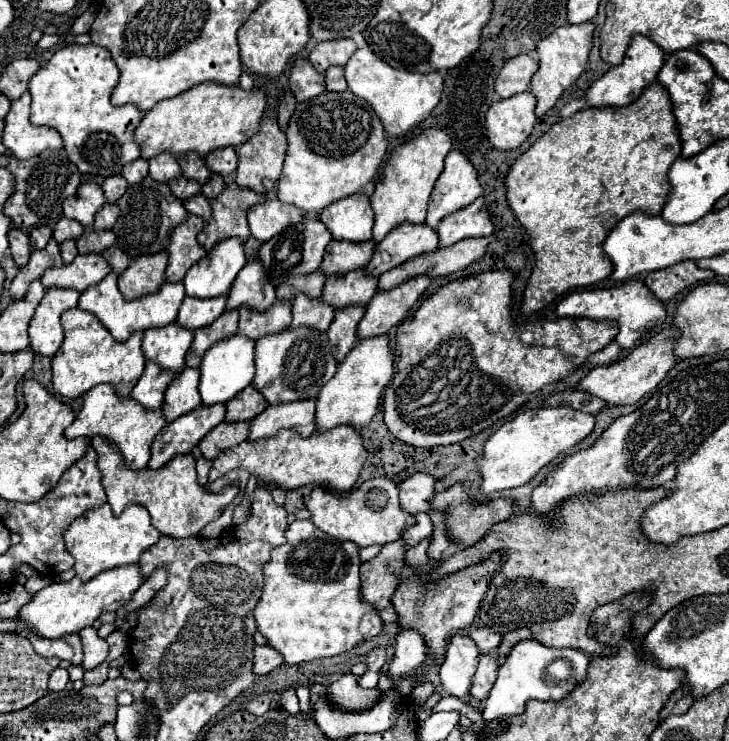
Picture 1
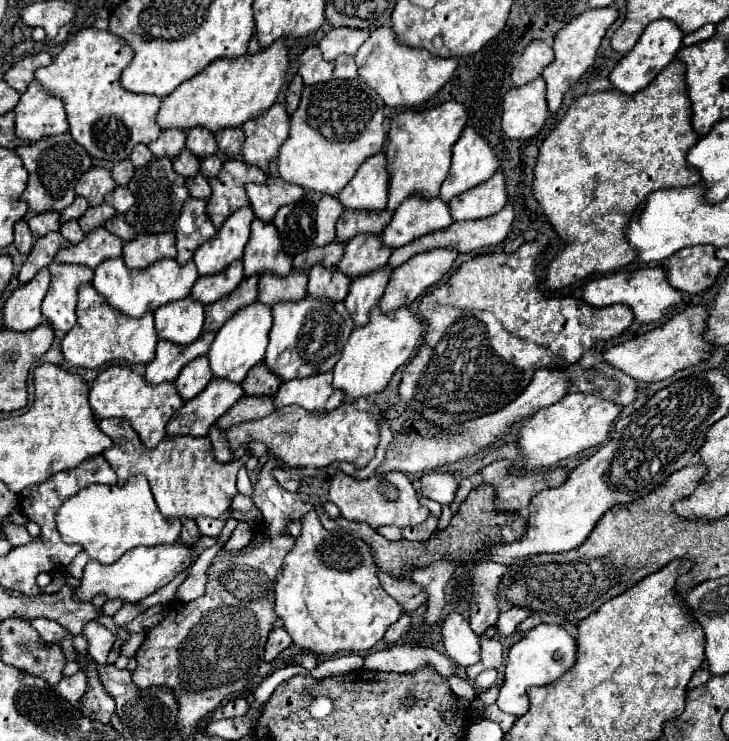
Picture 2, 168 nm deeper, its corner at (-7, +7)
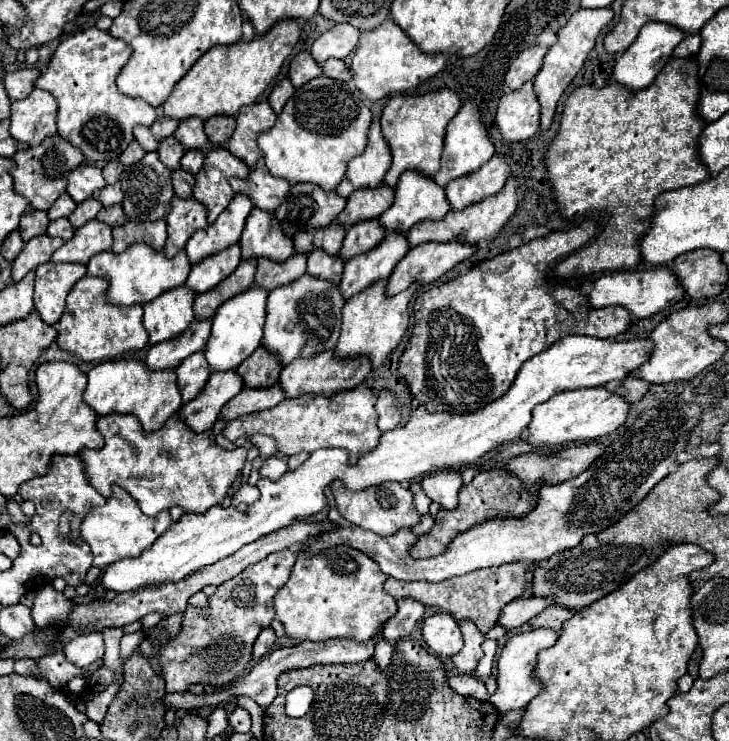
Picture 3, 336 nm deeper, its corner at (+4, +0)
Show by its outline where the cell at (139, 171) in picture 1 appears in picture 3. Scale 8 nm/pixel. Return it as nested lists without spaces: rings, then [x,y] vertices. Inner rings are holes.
[[[132,140],[132,144],[128,144],[128,148],[120,154],[120,162],[124,164],[124,166],[132,166],[132,164],[136,164],[136,162],[140,162],[142,158],[144,158],[144,150],[140,148],[140,144],[136,142],[136,140]]]

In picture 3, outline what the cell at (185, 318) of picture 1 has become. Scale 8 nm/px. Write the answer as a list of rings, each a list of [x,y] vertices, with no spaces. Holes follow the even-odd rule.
[[[234,244],[232,248],[226,248],[224,252],[216,256],[208,256],[208,260],[202,260],[200,264],[192,266],[190,276],[186,280],[186,288],[190,288],[194,294],[204,294],[214,288],[214,284],[220,284],[220,280],[228,278],[240,264],[240,246]]]

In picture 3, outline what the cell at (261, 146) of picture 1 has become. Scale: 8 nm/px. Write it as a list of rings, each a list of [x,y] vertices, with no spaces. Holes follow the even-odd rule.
[[[258,102],[252,106],[244,106],[236,116],[236,130],[228,140],[228,150],[248,164],[250,170],[256,168],[260,158],[260,148],[256,138],[262,132],[268,132],[276,122],[276,114],[268,102]]]

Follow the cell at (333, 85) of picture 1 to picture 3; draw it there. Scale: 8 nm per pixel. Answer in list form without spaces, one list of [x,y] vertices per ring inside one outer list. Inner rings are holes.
[[[330,58],[324,62],[324,76],[328,78],[334,78],[334,80],[342,80],[342,82],[348,82],[350,80],[350,70],[346,68],[346,62],[344,60],[338,60],[338,58]]]

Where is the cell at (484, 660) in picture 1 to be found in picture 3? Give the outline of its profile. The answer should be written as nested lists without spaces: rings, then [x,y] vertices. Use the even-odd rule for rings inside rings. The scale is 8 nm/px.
[[[462,622],[460,630],[464,636],[464,648],[460,654],[456,654],[452,658],[452,662],[460,674],[472,674],[476,670],[480,658],[484,656],[484,652],[482,652],[484,634],[478,632],[478,628],[472,622]]]

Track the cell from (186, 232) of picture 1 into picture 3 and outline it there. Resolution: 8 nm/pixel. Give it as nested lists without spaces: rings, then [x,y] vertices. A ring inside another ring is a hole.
[[[174,196],[172,210],[166,216],[166,224],[168,238],[164,246],[164,254],[166,258],[174,258],[186,246],[188,238],[194,232],[204,230],[208,226],[206,208],[194,198],[180,200],[178,196]]]

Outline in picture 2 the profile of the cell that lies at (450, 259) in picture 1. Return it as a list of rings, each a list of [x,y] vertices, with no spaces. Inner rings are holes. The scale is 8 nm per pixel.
[[[507,203],[499,213],[491,215],[491,217],[483,217],[483,219],[475,219],[475,221],[453,221],[447,229],[441,229],[439,233],[423,235],[423,237],[415,239],[415,241],[411,241],[411,243],[395,249],[393,255],[391,255],[389,265],[395,269],[395,267],[403,265],[407,259],[411,259],[413,255],[423,253],[423,251],[427,251],[427,249],[435,249],[435,247],[455,249],[455,251],[459,251],[459,253],[469,253],[469,251],[475,251],[475,249],[479,249],[479,247],[497,245],[497,243],[501,243],[501,241],[507,237],[509,229],[511,229],[511,223],[513,223],[513,217],[515,217],[515,213],[513,213],[513,203]]]

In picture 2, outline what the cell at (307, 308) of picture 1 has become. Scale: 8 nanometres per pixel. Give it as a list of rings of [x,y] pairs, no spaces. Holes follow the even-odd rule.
[[[317,263],[309,271],[307,295],[311,297],[331,297],[333,301],[343,301],[347,297],[351,279],[341,273],[337,267],[327,269],[323,263]]]

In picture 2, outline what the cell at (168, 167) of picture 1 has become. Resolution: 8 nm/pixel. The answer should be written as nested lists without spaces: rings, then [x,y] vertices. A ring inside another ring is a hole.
[[[181,129],[161,131],[161,137],[149,143],[149,149],[155,157],[169,157],[169,159],[173,159],[183,147],[185,147],[185,133]]]

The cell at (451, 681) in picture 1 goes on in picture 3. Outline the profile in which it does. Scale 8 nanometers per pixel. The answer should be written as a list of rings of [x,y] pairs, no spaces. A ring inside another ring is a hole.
[[[446,612],[426,618],[422,624],[422,636],[428,648],[440,658],[452,658],[462,648],[460,626]]]

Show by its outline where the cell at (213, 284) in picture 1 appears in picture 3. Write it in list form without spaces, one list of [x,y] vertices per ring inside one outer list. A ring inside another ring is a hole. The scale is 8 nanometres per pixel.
[[[236,194],[234,200],[230,202],[230,206],[218,216],[218,220],[214,224],[210,224],[206,230],[194,232],[192,238],[186,244],[186,254],[190,264],[198,264],[200,260],[214,256],[234,244],[238,244],[240,234],[244,230],[246,218],[252,210],[252,202],[248,200],[248,196],[240,196]]]

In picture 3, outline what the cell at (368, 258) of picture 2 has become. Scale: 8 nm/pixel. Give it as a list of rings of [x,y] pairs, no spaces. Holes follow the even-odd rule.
[[[368,220],[364,224],[356,224],[346,232],[342,250],[340,250],[340,258],[344,262],[348,262],[350,258],[370,252],[374,250],[382,240],[384,240],[386,232],[384,228],[380,228],[378,220]]]

